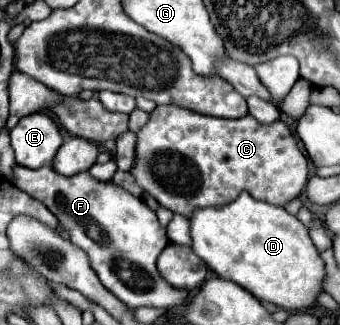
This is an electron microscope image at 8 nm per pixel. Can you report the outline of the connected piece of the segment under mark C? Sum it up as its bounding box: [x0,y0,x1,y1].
[131,105,309,219]

